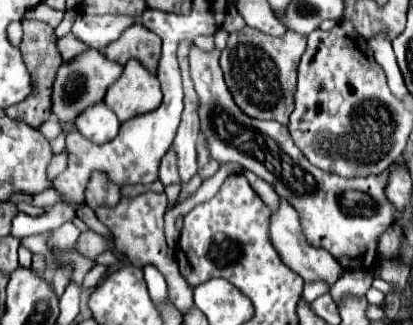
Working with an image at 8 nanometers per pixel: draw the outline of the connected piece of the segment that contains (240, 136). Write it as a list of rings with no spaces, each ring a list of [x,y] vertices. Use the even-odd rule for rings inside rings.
[[[193,46],[189,52],[191,80],[199,96],[201,134],[211,150],[211,158],[223,158],[223,164],[237,162],[245,170],[255,172],[299,212],[303,232],[313,246],[331,252],[343,268],[369,270],[375,262],[377,240],[393,222],[391,204],[383,194],[389,172],[385,170],[379,176],[365,178],[341,178],[313,166],[295,146],[285,126],[273,120],[249,118],[239,110],[239,106],[235,106],[235,100],[223,82],[219,54],[219,50],[203,52],[197,46]],[[365,254],[367,262],[349,264],[351,258],[363,258]]]

